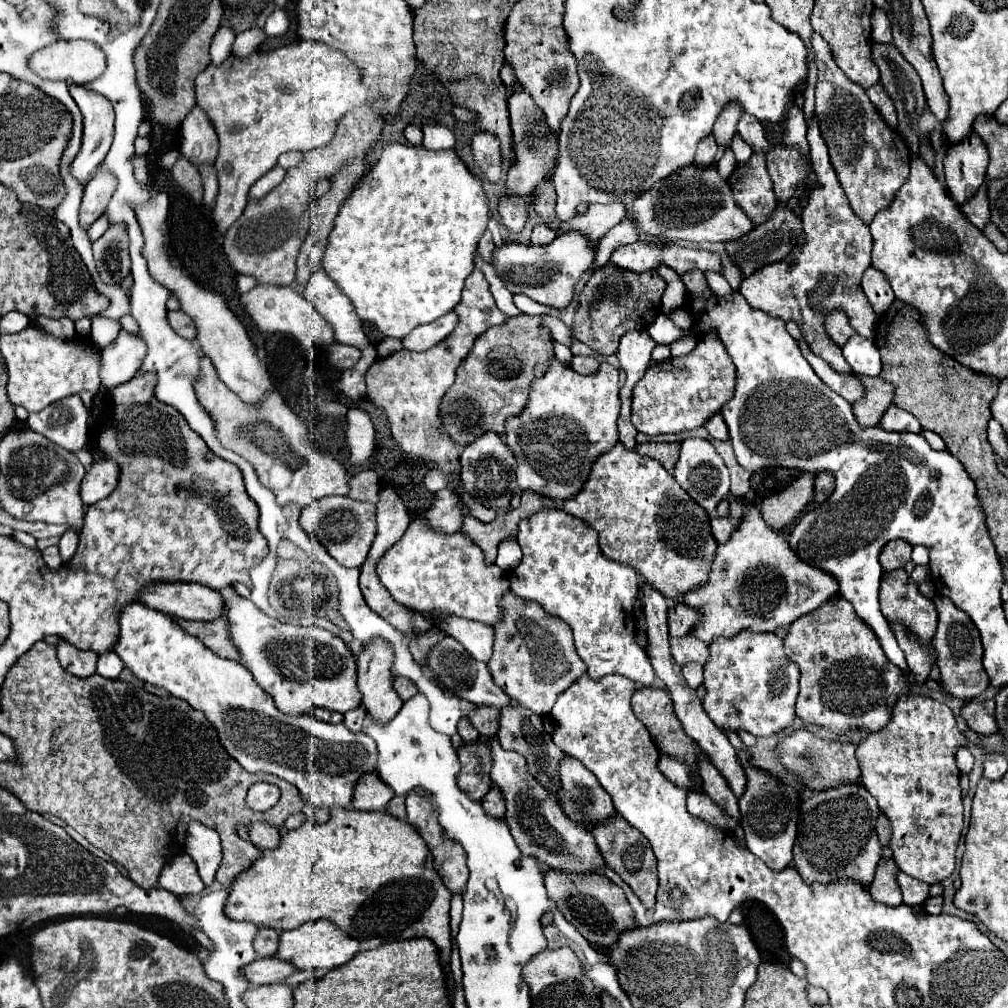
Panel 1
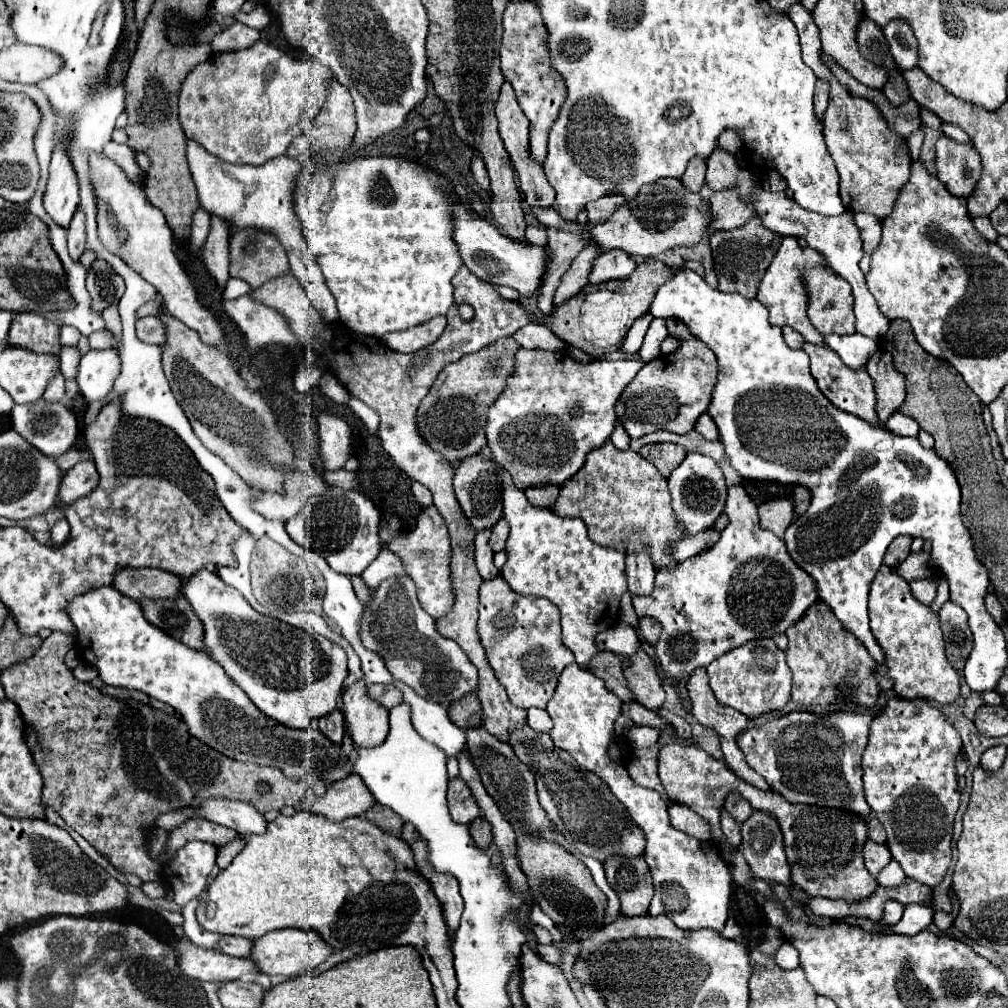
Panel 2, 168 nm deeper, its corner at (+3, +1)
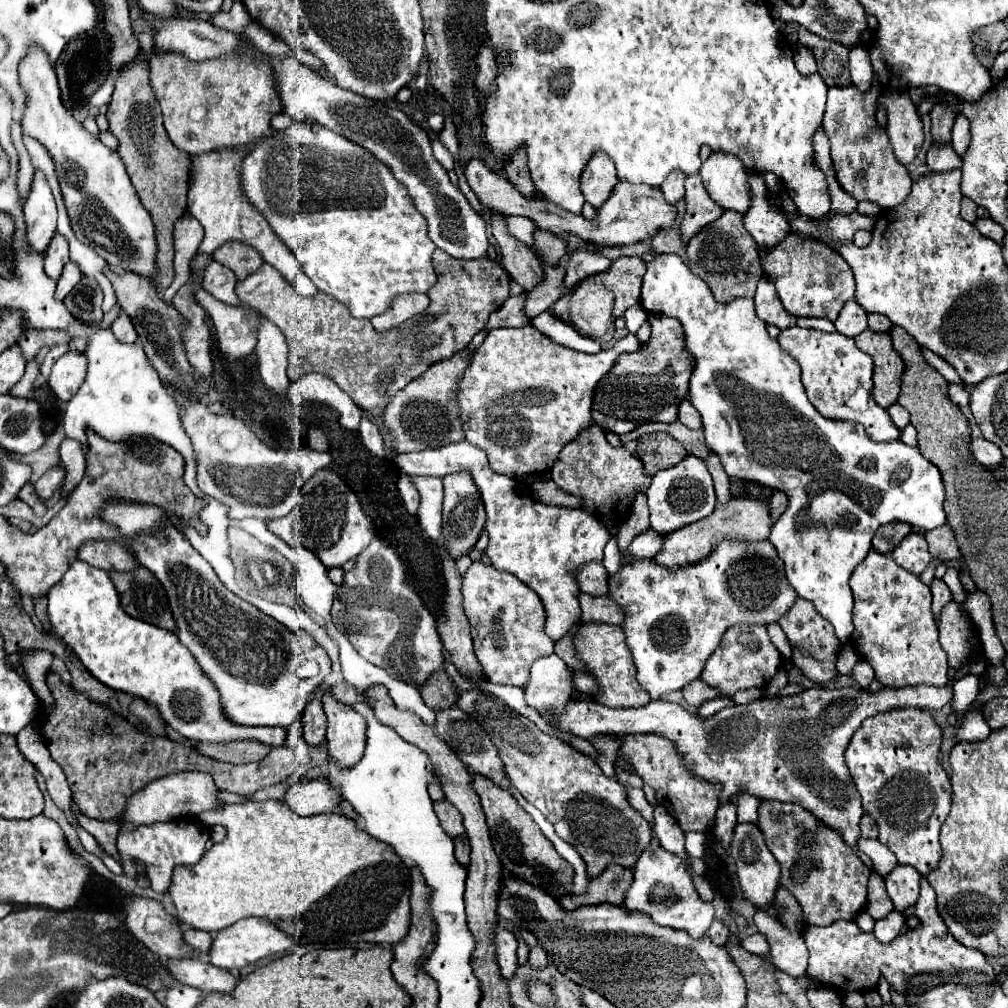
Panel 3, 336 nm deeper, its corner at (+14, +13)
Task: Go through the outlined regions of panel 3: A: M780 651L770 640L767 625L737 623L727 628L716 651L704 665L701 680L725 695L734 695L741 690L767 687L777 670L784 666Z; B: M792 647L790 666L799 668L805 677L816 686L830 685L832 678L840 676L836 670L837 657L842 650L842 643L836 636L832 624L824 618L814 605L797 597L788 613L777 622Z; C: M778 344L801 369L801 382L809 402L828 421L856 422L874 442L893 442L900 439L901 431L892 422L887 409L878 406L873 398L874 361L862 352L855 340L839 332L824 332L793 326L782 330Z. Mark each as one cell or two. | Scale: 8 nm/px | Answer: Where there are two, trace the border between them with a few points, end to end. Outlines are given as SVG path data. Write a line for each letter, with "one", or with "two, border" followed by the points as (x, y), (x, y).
A: one
B: one
C: one

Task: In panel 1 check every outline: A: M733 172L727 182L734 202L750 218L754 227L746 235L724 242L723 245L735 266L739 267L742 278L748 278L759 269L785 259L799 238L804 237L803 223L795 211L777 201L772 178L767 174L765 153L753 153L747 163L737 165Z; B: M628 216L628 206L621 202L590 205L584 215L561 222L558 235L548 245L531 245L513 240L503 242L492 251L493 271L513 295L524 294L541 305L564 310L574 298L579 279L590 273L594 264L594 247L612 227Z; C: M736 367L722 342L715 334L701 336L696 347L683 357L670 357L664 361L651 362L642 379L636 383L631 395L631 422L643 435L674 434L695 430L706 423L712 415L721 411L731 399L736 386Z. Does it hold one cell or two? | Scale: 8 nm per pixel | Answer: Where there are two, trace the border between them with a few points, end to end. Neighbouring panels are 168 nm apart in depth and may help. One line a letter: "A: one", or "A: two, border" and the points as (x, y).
A: two, border (780, 203), (766, 220), (754, 226)
B: two, border (559, 234), (577, 231), (585, 237), (587, 243), (592, 248)
C: one

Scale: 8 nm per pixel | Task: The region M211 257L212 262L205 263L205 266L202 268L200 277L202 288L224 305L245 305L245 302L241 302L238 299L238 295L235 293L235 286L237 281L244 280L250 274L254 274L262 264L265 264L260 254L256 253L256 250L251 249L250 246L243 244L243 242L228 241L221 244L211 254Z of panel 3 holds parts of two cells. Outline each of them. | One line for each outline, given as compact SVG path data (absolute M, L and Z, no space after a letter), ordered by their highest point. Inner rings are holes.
M237 241L224 242L211 254L211 257L229 268L236 275L237 281L254 274L262 264L265 264L256 250Z
M213 259L212 262L205 263L200 280L202 288L224 305L245 305L245 302L241 302L235 293L236 275L223 264L219 264Z

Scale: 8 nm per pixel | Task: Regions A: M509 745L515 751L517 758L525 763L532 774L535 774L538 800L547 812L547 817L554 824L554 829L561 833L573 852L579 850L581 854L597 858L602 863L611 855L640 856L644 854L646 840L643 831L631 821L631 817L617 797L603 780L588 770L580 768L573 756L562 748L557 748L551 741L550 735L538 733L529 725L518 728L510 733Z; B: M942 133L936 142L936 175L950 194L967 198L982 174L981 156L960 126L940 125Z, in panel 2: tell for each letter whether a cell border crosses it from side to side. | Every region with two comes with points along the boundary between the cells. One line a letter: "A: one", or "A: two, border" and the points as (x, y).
A: one
B: two, border (942, 135), (944, 134), (950, 139), (960, 142), (969, 141)

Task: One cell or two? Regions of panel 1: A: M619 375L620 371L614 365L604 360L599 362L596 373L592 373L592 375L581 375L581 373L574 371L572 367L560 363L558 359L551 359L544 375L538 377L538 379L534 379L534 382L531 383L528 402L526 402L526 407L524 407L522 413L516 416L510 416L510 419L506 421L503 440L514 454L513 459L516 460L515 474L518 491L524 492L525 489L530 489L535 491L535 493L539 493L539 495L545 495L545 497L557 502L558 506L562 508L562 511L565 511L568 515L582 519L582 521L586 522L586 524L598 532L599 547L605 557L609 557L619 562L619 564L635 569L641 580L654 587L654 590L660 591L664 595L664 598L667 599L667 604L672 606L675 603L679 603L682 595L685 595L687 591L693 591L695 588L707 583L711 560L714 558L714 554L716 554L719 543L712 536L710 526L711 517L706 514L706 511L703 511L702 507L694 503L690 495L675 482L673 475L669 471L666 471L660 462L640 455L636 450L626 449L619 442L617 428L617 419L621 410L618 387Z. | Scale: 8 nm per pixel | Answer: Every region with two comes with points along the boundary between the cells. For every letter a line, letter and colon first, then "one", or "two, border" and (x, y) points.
A: two, border (619, 442), (616, 442), (593, 462), (589, 474), (579, 490), (563, 500), (560, 505)

